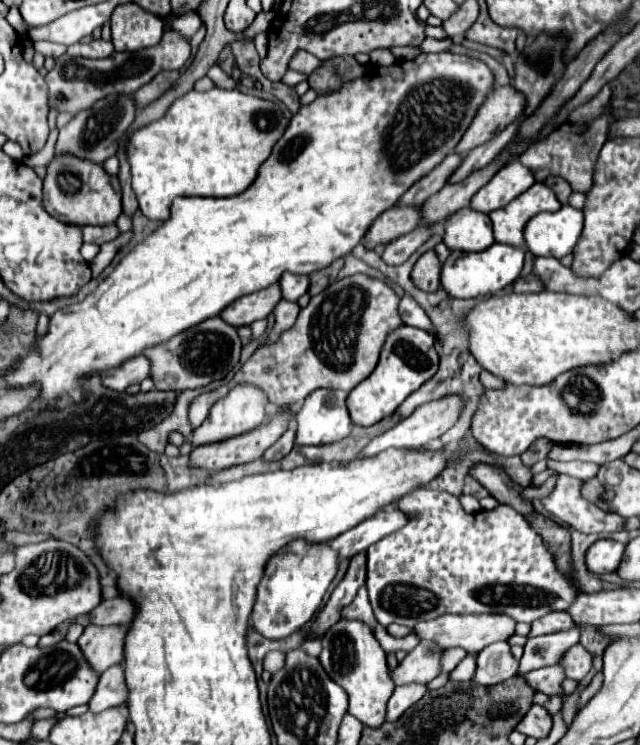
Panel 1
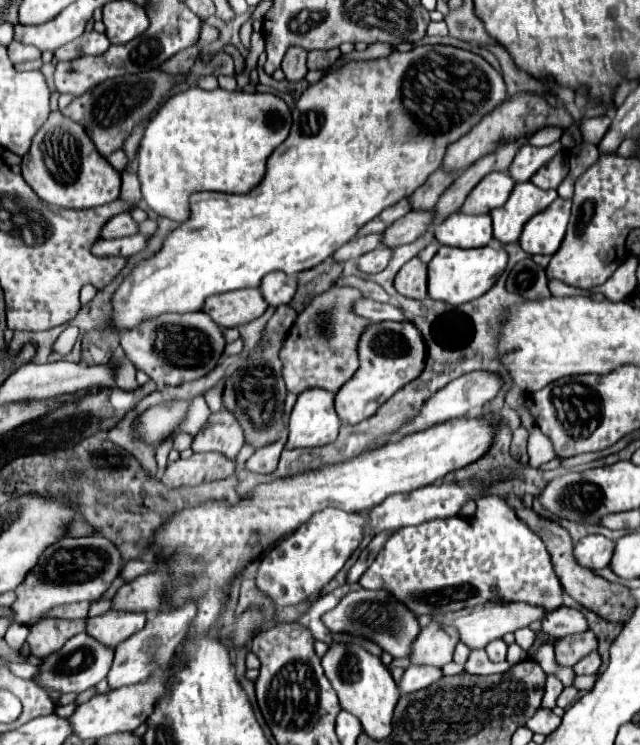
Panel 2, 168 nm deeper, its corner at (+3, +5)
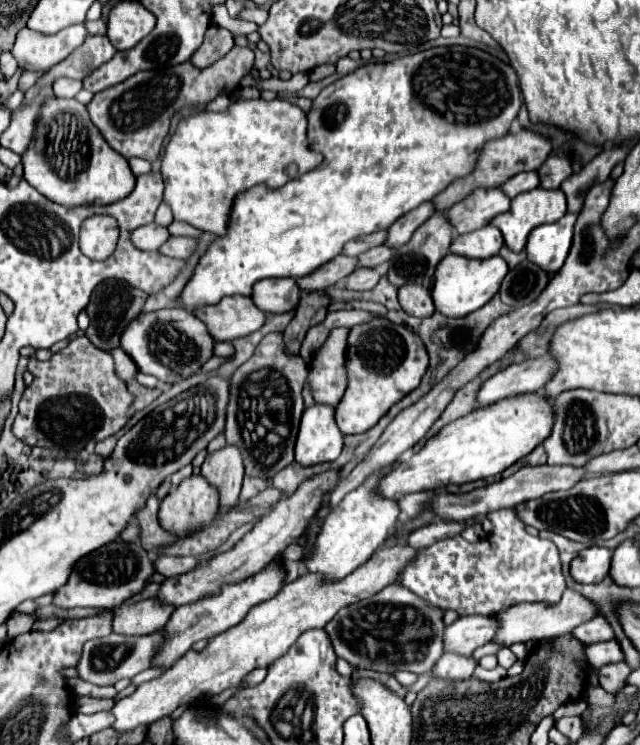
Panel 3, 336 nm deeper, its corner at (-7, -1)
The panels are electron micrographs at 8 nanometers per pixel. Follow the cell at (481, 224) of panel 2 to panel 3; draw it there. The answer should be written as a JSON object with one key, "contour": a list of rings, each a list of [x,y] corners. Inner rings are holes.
{"contour":[[[488,224],[470,234],[456,236],[450,244],[450,252],[462,254],[466,258],[488,258],[488,256],[498,254],[502,244],[504,244],[502,232],[498,228],[494,228],[492,224]]]}

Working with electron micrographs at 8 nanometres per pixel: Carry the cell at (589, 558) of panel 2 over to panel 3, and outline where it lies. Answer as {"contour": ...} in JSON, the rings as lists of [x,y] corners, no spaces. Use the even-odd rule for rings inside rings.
{"contour":[[[590,546],[578,552],[578,556],[570,562],[570,576],[578,584],[594,584],[608,576],[612,550],[602,546]]]}

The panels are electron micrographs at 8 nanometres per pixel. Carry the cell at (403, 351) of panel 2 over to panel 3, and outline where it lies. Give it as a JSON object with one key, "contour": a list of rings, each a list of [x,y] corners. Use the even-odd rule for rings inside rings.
{"contour":[[[370,318],[364,324],[352,326],[348,332],[348,348],[346,348],[348,386],[342,400],[334,408],[334,418],[336,418],[338,428],[344,434],[360,434],[360,432],[370,430],[390,410],[390,406],[394,406],[398,400],[402,400],[408,392],[412,392],[420,384],[426,368],[428,368],[426,348],[422,340],[406,326],[392,324],[386,318]]]}

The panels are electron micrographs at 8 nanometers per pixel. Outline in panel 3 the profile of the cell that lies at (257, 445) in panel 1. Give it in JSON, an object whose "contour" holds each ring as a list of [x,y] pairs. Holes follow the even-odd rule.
{"contour":[[[190,476],[176,490],[170,490],[170,494],[162,500],[158,522],[172,536],[192,536],[194,532],[200,532],[202,528],[206,528],[206,524],[212,524],[216,512],[218,512],[216,488],[210,486],[202,476]]]}

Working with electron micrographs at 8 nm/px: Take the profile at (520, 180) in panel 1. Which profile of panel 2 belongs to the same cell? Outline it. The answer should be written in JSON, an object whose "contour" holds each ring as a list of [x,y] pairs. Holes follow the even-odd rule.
{"contour":[[[490,172],[468,194],[468,198],[460,210],[464,214],[488,214],[490,210],[504,206],[504,202],[508,200],[514,186],[516,186],[516,182],[508,172]]]}

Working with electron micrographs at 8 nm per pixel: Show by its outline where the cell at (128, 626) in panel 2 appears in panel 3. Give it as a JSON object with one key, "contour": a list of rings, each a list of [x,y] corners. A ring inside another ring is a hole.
{"contour":[[[154,598],[136,604],[122,604],[114,608],[114,632],[126,636],[154,634],[166,626],[170,612],[174,612],[174,608],[166,608],[166,604],[158,604]]]}

